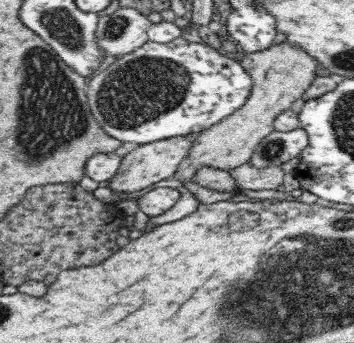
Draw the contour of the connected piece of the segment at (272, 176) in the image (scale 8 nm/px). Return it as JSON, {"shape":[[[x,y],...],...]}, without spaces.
{"shape":[[[249,163],[228,170],[236,180],[239,189],[245,190],[275,190],[283,184],[285,171],[281,167],[255,168]]]}

